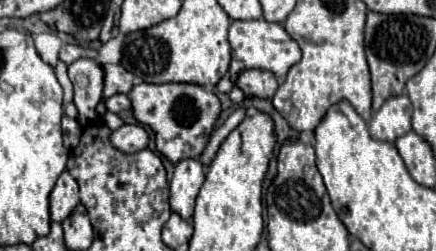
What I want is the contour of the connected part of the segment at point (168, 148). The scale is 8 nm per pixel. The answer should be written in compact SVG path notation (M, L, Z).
M138 83L128 93L128 99L132 101L132 113L136 121L148 125L154 131L156 151L174 165L182 159L200 157L210 133L214 131L214 123L222 113L220 99L212 91L206 91L202 85Z

